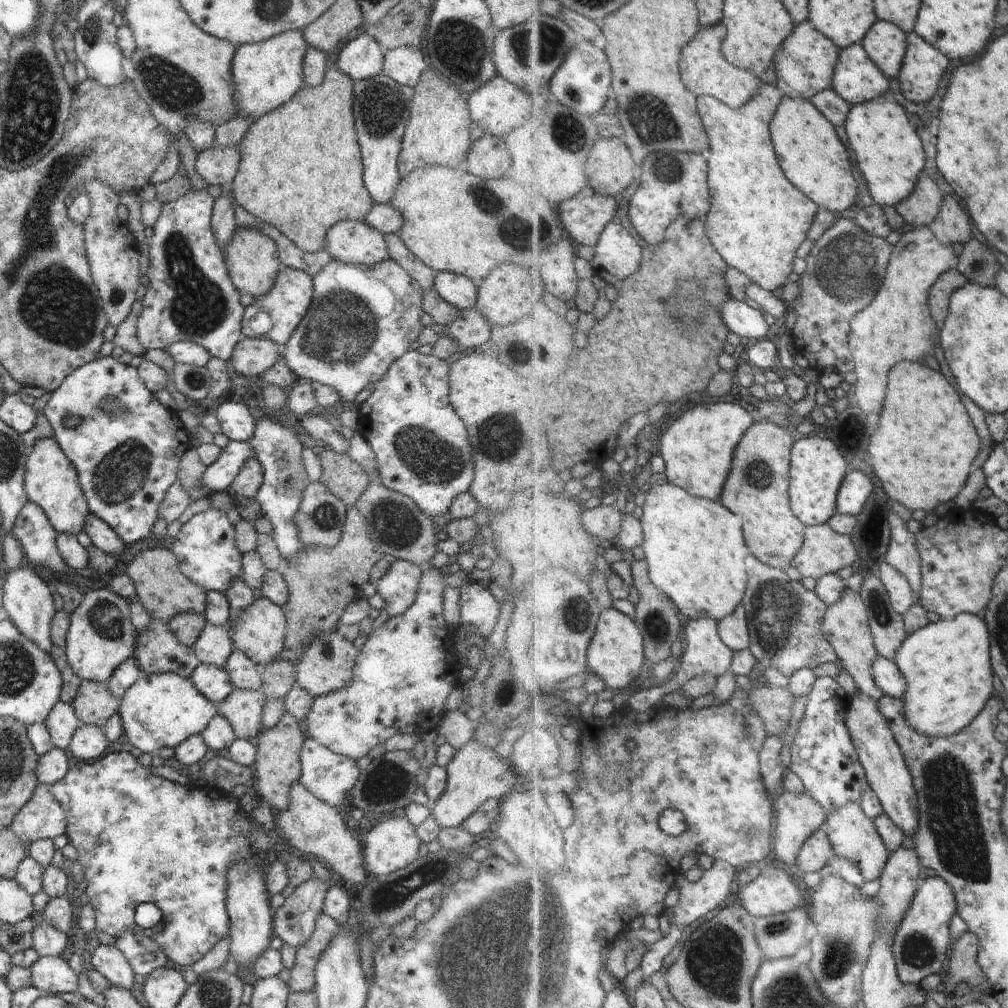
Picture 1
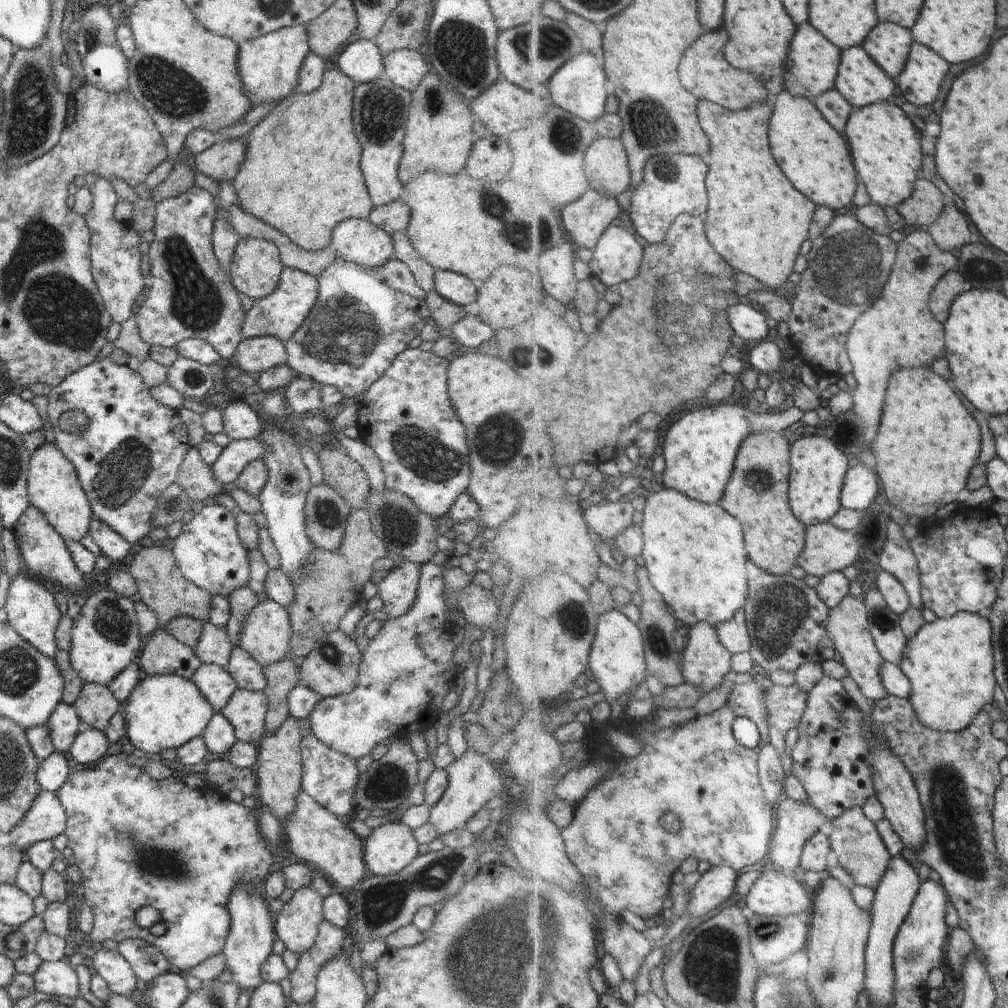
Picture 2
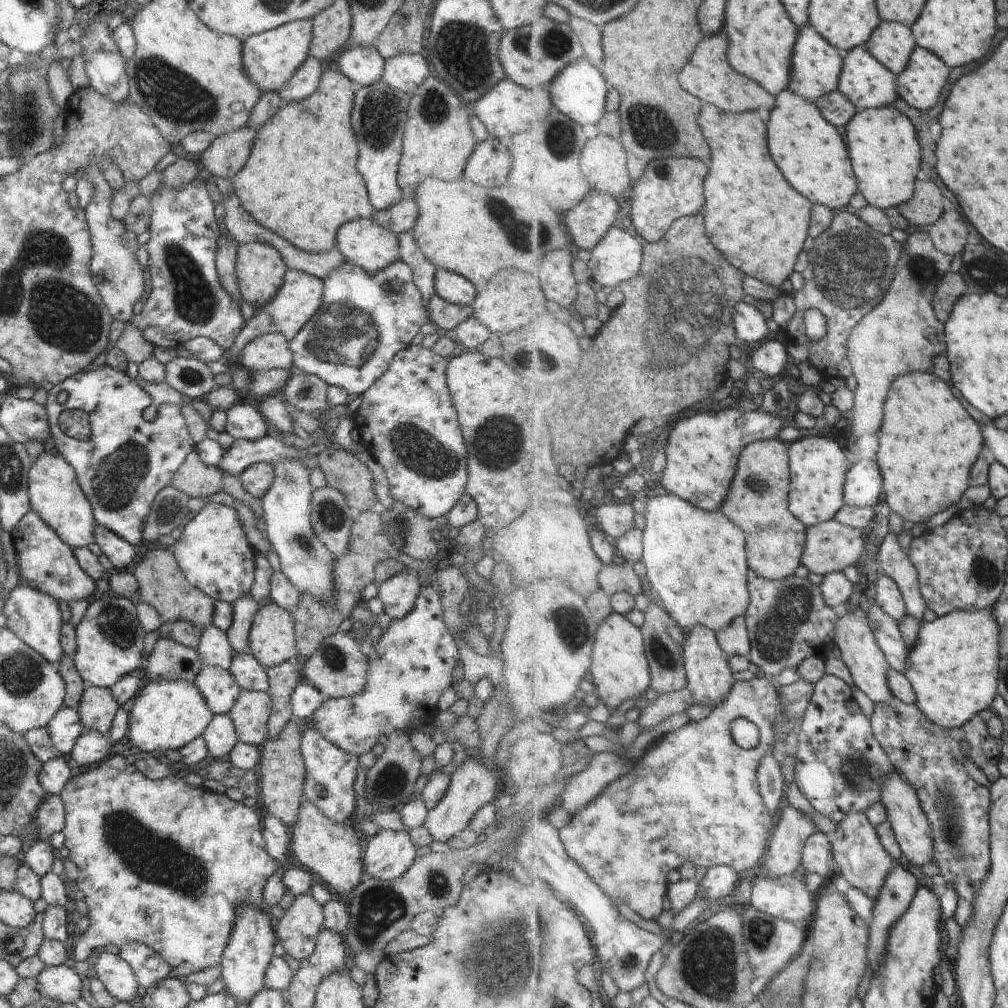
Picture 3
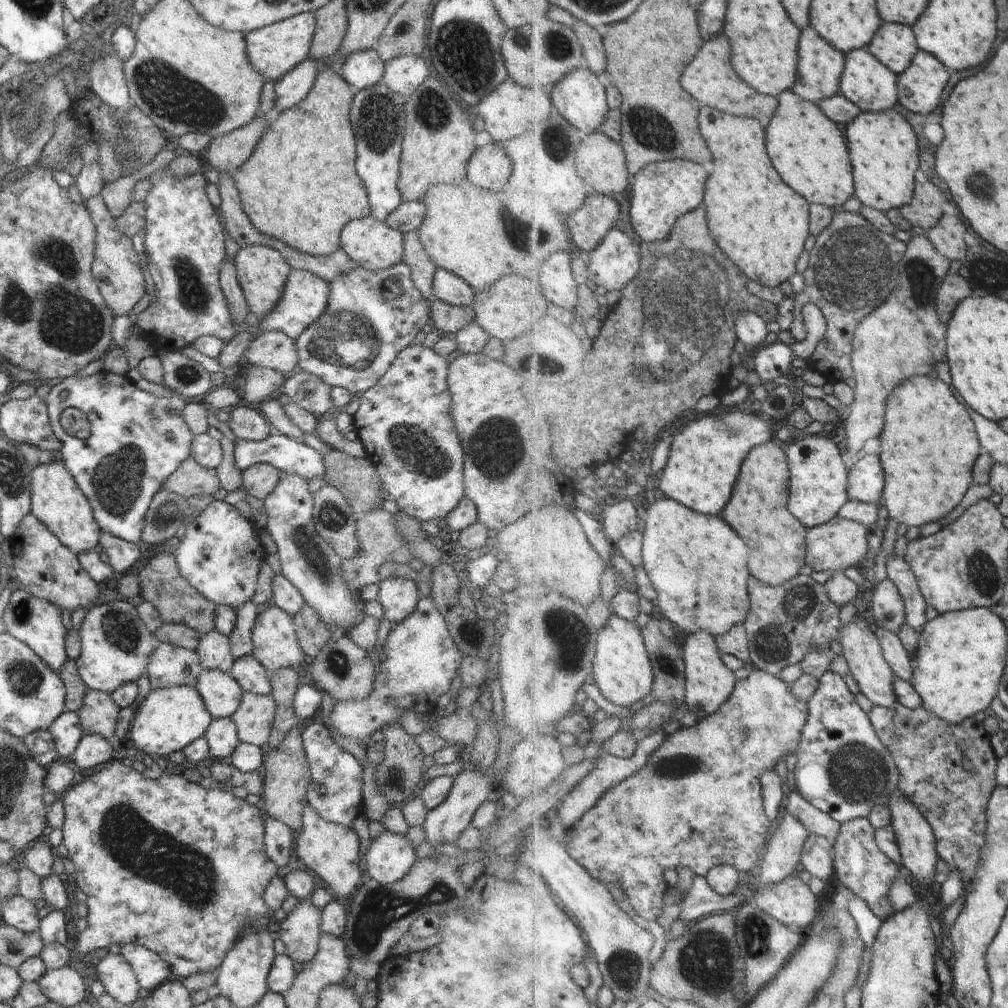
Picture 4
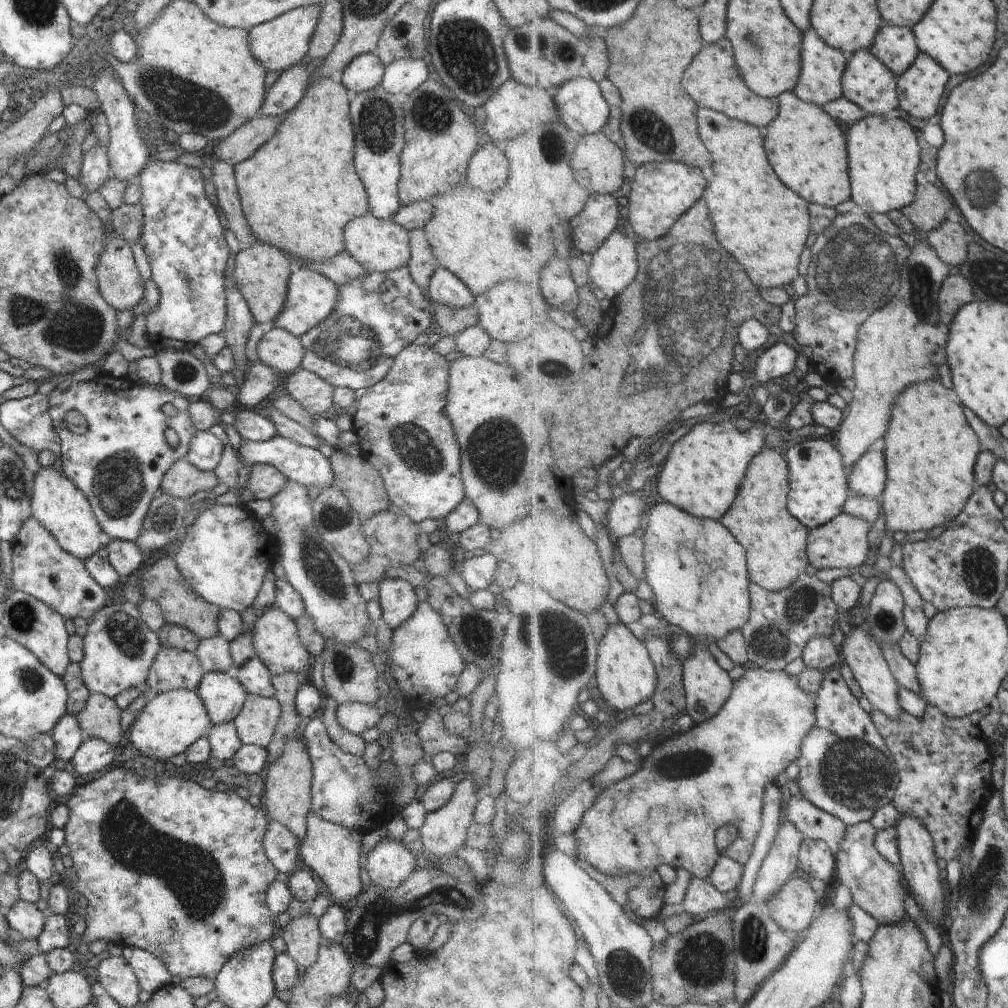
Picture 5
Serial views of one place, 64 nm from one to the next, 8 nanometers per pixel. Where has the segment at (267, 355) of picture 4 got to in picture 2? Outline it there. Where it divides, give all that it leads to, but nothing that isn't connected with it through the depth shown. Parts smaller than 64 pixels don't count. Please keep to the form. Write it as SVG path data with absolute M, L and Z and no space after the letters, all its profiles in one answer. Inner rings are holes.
M272 336L242 339L232 359L246 374L258 375L264 369L286 364L288 355L284 346L285 342Z

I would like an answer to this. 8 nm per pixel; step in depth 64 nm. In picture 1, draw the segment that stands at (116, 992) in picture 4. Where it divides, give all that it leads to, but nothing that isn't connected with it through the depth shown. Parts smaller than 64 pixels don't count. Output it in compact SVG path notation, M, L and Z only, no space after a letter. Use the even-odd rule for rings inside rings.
M100 944L93 948L90 962L113 986L132 988L135 972L116 945Z

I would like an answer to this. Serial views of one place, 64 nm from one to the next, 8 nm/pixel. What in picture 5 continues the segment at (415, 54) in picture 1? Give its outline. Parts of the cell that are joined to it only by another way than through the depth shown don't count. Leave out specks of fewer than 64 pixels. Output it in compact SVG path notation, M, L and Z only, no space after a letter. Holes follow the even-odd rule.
M396 59L385 65L381 85L386 92L405 99L428 79L428 68L422 59Z

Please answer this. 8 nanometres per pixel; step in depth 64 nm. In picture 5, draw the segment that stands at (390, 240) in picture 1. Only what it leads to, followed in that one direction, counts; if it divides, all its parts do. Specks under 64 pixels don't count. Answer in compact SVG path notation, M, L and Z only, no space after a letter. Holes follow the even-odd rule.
M422 229L411 230L408 238L410 238L410 260L408 260L407 267L412 280L427 295L430 278L440 264L434 258L434 254L430 250L430 244L428 244L428 238L426 238Z

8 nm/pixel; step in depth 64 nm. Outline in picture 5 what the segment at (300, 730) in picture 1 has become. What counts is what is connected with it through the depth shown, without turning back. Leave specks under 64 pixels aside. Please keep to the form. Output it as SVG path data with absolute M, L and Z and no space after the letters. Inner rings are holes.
M300 737L288 738L284 752L276 760L270 762L264 788L266 806L263 809L269 819L284 824L302 841L306 836L306 814L311 810L313 772L310 755L300 739Z

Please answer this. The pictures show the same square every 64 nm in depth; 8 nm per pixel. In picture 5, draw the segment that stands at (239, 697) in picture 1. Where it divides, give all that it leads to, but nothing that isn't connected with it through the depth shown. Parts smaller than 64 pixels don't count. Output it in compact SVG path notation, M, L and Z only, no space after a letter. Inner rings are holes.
M246 694L240 714L233 723L243 745L266 748L272 740L282 709L274 697Z

